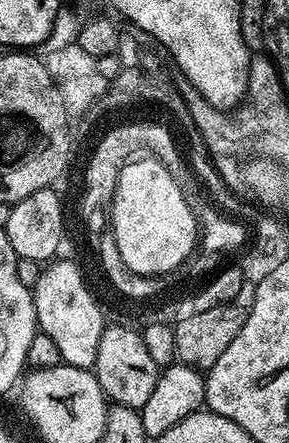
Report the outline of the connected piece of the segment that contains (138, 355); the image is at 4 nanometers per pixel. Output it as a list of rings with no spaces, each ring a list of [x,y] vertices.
[[[109,322],[99,338],[99,354],[95,354],[91,371],[114,405],[140,410],[155,390],[159,366],[151,359],[147,346],[143,346],[143,338],[136,327],[133,329],[125,324]]]

